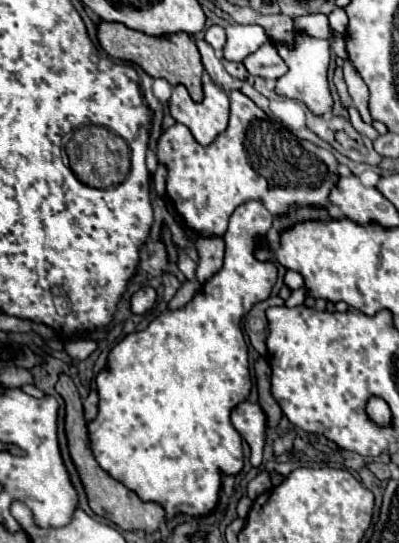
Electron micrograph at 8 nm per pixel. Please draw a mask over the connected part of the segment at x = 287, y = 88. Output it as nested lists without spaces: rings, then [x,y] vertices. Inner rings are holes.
[[[296,34],[296,42],[294,46],[286,44],[278,48],[280,56],[284,58],[284,62],[288,64],[288,74],[284,74],[282,78],[276,80],[276,94],[292,98],[302,102],[314,116],[324,116],[332,110],[332,94],[328,88],[328,64],[330,64],[330,40],[320,40],[320,38],[312,38],[306,34]]]

